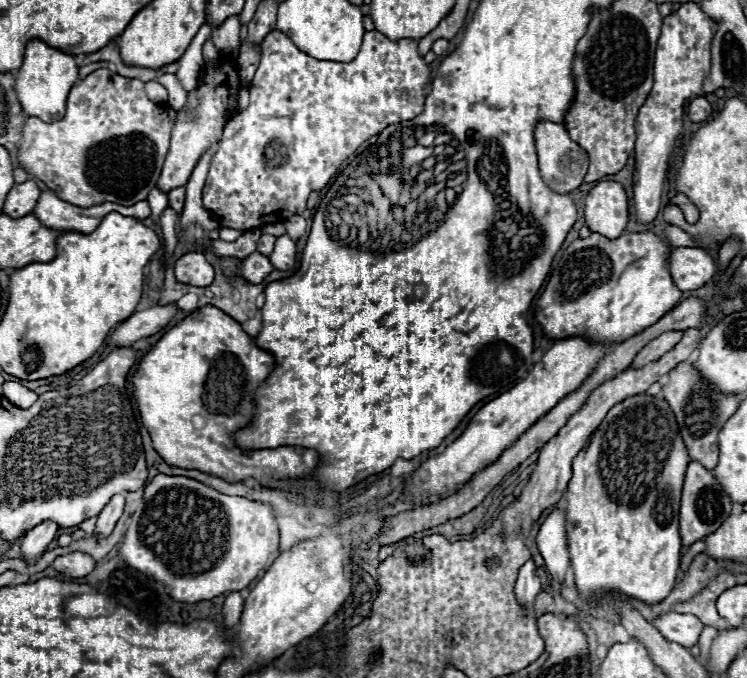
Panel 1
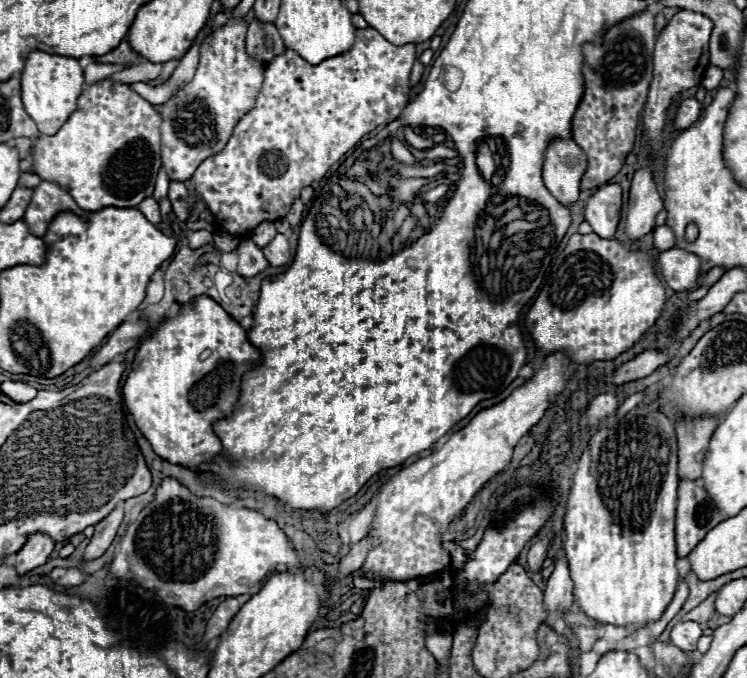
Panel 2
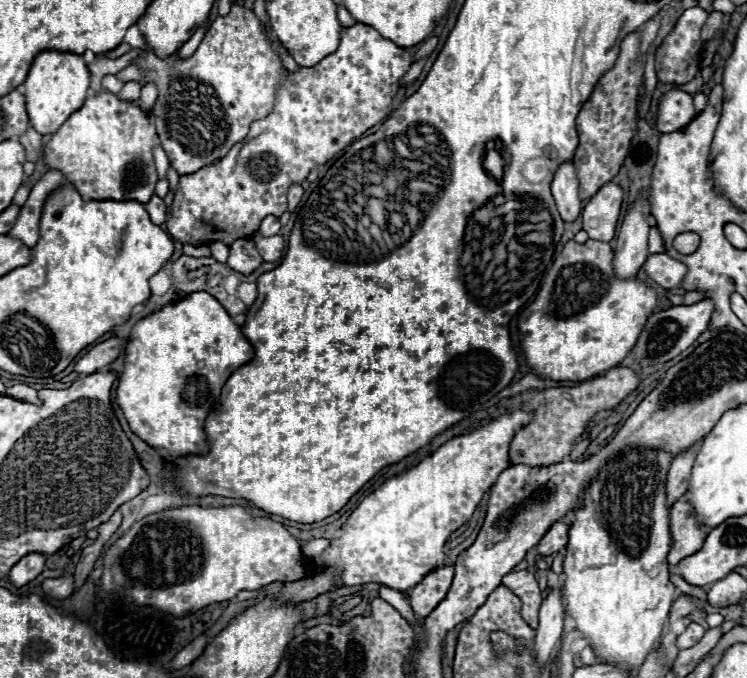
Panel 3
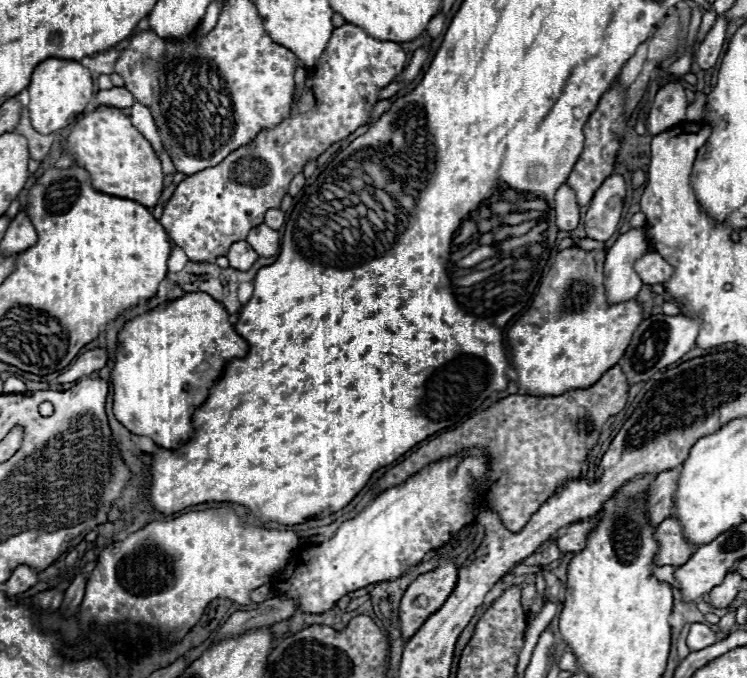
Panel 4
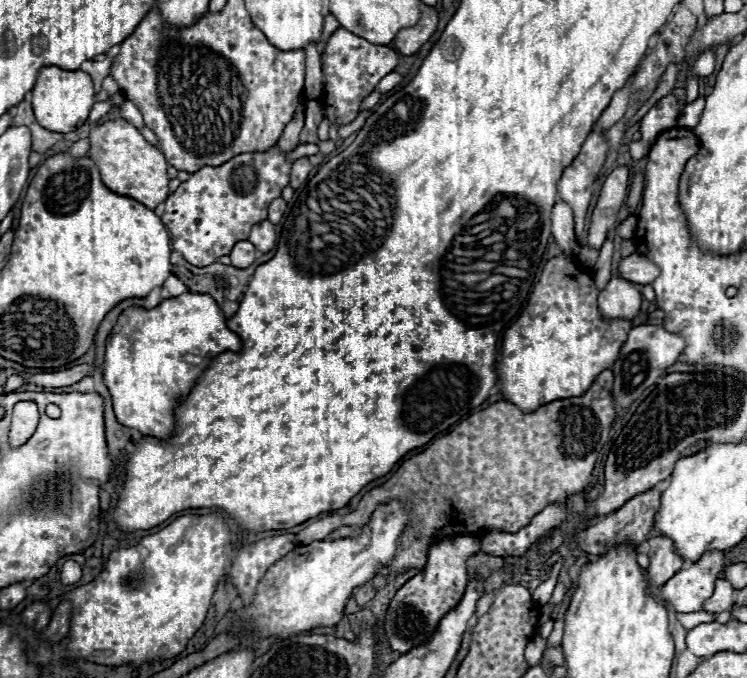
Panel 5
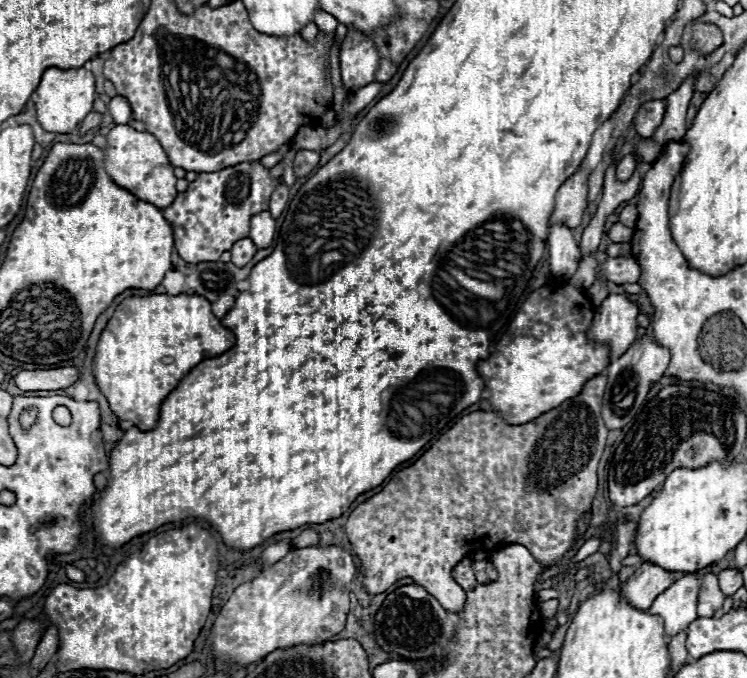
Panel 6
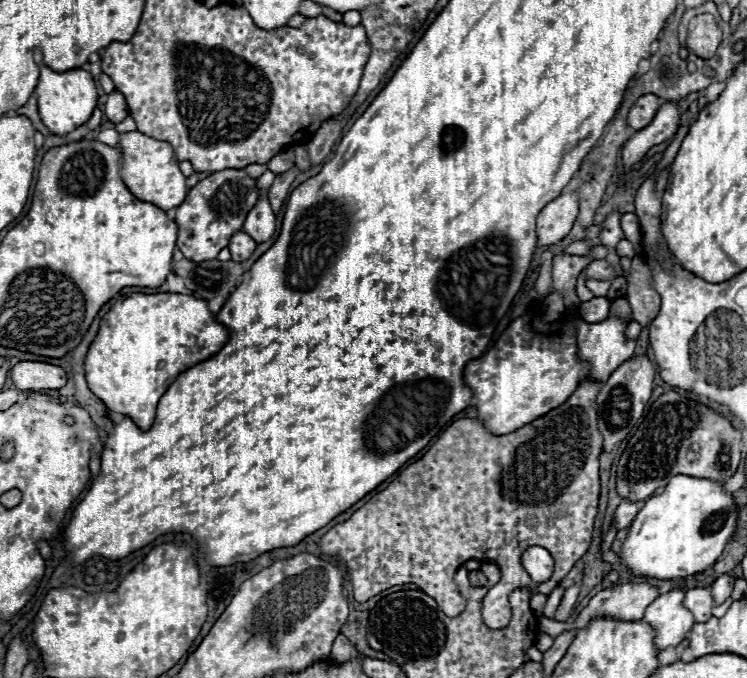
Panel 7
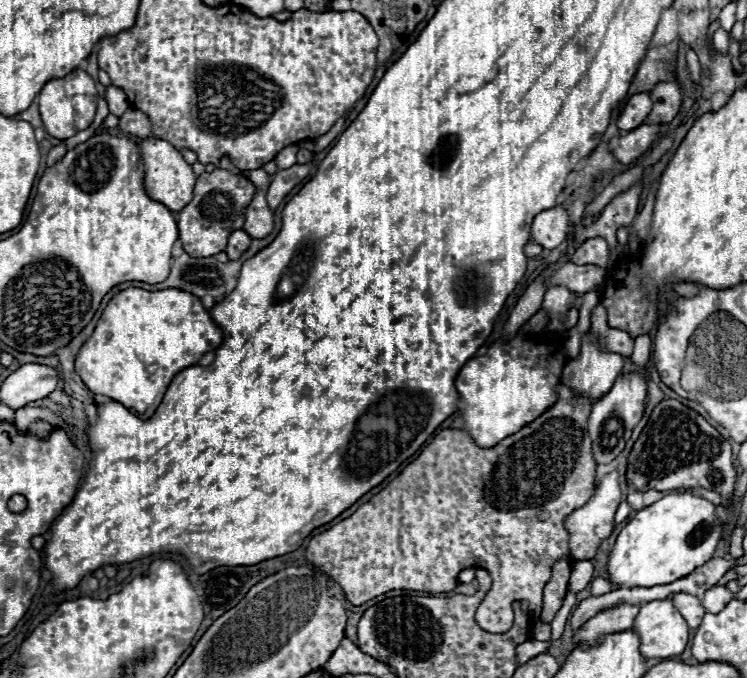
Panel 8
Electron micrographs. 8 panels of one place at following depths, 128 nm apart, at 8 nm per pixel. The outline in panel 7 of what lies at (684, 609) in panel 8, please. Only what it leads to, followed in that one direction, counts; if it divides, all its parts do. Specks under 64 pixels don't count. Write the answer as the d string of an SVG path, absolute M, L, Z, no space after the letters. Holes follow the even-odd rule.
M692 588L692 590L686 590L684 594L684 606L692 612L694 616L694 622L704 622L712 616L712 606L714 606L714 600L710 596L710 588Z

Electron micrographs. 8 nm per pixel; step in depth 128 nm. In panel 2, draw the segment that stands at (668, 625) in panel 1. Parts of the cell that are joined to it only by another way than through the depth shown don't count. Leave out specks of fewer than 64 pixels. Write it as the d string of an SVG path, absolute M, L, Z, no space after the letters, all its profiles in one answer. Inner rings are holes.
M678 622L670 632L670 642L684 652L692 652L696 650L700 636L702 636L702 626L698 622Z

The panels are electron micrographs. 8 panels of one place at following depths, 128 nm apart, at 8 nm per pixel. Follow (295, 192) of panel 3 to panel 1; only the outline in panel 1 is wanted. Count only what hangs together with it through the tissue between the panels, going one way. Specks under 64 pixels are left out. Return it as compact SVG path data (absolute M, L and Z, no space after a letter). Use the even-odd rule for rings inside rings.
M300 214L290 216L290 218L284 222L284 226L286 226L286 232L288 232L288 236L290 236L292 240L298 240L298 238L306 232L306 220L304 220Z

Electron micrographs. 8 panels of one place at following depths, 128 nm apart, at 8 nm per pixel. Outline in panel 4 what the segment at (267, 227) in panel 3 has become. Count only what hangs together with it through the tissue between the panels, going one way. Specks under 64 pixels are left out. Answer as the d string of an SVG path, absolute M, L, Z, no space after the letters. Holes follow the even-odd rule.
M270 208L270 210L266 212L264 224L268 224L268 226L274 228L274 230L278 230L278 228L284 224L284 212L282 212L282 208Z

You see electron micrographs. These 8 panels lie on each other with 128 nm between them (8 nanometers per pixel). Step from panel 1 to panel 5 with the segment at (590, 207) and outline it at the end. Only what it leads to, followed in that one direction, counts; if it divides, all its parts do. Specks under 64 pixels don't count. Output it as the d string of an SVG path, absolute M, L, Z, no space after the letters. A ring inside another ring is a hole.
M628 166L616 168L604 182L598 204L592 214L592 224L588 230L588 246L594 250L600 250L600 246L606 240L606 234L610 228L614 228L616 214L626 198L628 190Z

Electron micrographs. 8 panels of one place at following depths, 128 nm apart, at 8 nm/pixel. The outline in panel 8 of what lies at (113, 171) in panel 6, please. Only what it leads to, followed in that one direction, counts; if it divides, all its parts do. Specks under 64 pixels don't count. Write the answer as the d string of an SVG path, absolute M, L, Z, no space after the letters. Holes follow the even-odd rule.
M144 138L140 140L140 152L142 152L142 162L144 162L144 186L146 192L152 200L162 202L170 210L178 212L192 200L192 188L196 184L196 174L192 166L182 158L182 154L166 140L158 138Z

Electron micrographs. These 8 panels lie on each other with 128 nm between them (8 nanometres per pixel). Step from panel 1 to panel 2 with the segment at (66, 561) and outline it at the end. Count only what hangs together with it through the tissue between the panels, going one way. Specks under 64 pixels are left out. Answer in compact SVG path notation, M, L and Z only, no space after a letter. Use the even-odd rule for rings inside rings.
M54 568L54 570L50 572L50 578L52 578L52 582L70 588L70 586L80 586L80 584L84 582L86 574L84 574L82 570L78 570L78 568L72 568L72 570L66 570L66 568Z

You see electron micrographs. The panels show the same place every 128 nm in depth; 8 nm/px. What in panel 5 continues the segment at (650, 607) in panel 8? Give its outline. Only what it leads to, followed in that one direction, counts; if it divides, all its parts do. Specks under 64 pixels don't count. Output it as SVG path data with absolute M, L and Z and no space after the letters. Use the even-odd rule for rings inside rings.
M708 552L704 554L698 562L682 568L676 572L660 590L662 602L668 606L672 614L688 614L688 612L698 612L702 610L702 604L706 598L712 596L714 592L714 582L718 580L718 574L724 570L724 556L728 552Z

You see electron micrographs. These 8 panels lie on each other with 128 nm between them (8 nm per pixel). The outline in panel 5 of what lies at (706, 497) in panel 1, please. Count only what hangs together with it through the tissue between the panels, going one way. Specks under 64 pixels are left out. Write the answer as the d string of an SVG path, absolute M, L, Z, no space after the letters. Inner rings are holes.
M656 536L648 540L650 544L650 566L646 568L646 578L648 578L648 588L652 590L654 586L666 584L682 566L682 558L672 550L672 542L664 536Z

